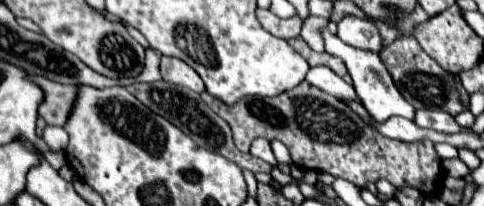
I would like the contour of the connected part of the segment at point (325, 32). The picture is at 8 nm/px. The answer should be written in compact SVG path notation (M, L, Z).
M322 28L320 30L322 34L322 40L324 40L324 50L330 54L330 56L336 56L340 58L346 68L348 68L348 74L352 78L352 84L354 84L354 90L358 94L358 98L362 100L364 108L368 110L370 118L378 124L386 122L388 118L392 116L402 116L406 120L414 120L414 108L402 98L402 94L396 90L394 82L392 82L392 76L386 72L386 66L382 64L378 52L370 52L370 50L360 50L360 48L352 48L348 44L344 44L336 34L330 34L328 28Z

